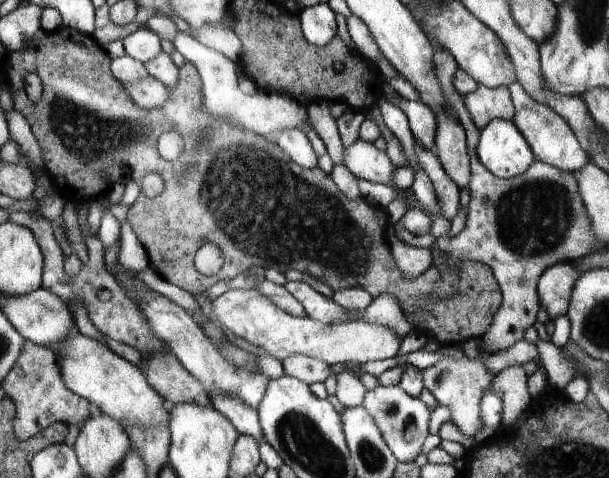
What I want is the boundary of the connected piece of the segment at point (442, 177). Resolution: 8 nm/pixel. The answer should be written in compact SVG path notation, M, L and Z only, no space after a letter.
M414 143L414 153L420 163L420 169L426 171L426 175L434 187L438 207L442 209L442 217L452 222L461 206L459 203L460 187L448 177L448 173L442 168L437 155L432 155L428 149L424 149L418 143Z

